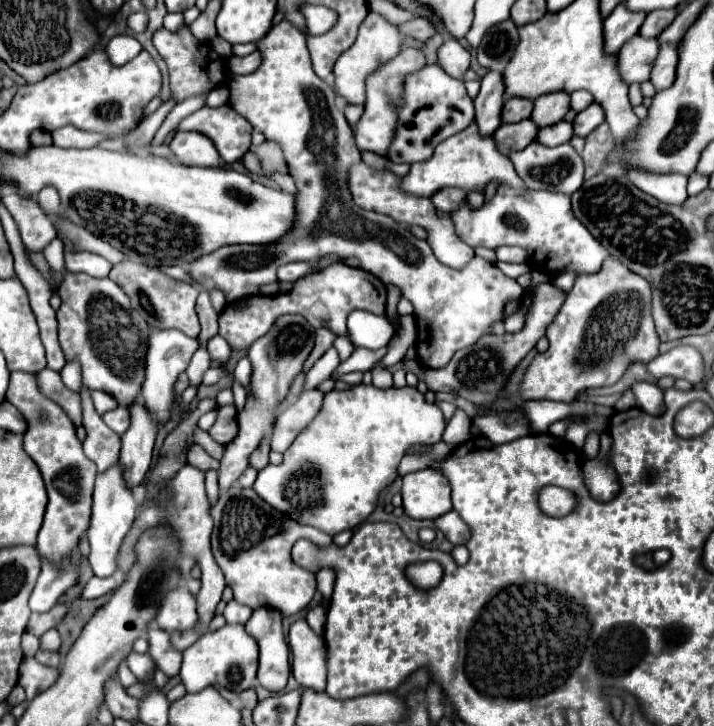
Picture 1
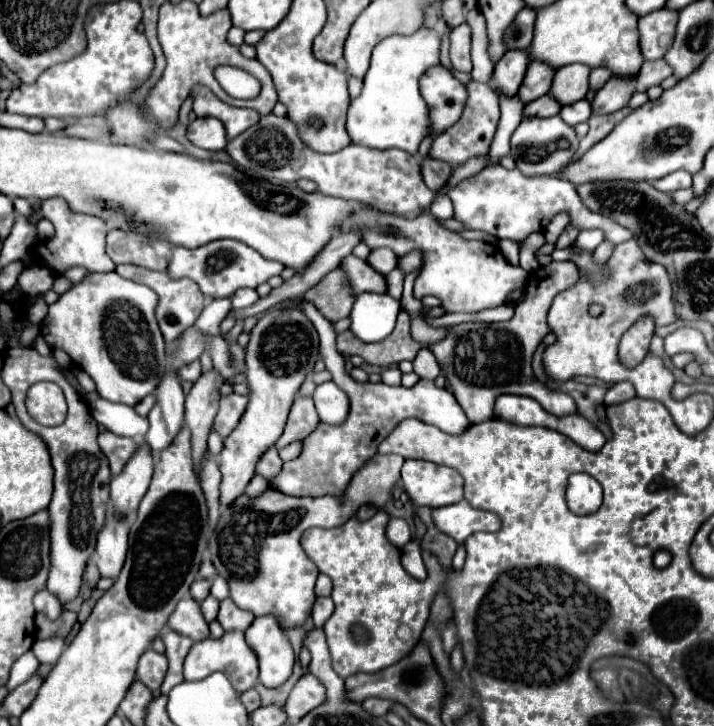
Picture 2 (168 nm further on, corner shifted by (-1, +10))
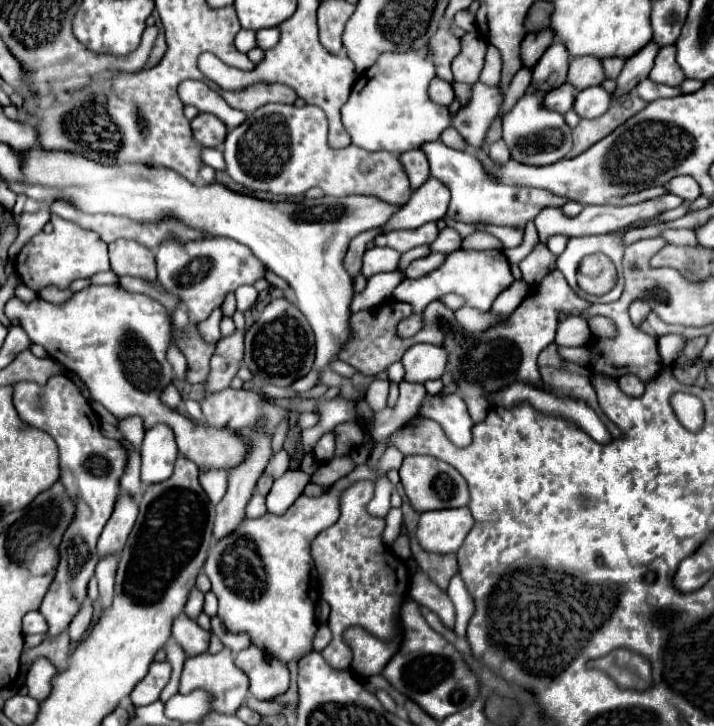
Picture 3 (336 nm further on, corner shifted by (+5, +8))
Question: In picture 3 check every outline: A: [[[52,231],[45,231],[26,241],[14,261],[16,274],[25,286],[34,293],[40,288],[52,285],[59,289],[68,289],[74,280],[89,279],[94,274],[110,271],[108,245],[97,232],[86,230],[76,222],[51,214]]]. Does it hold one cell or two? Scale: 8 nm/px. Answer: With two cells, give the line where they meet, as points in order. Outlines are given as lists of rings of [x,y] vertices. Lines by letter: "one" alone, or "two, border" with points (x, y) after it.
A: one

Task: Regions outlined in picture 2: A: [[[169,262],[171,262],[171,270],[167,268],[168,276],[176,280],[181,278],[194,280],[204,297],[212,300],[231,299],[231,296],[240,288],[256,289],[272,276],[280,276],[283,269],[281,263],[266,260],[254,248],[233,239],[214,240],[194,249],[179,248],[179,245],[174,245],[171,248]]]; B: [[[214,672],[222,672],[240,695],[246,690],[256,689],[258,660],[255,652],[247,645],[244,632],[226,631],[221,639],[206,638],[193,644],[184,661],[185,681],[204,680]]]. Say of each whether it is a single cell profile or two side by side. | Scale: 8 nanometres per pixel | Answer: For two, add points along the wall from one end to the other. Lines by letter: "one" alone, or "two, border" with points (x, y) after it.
A: one
B: one

